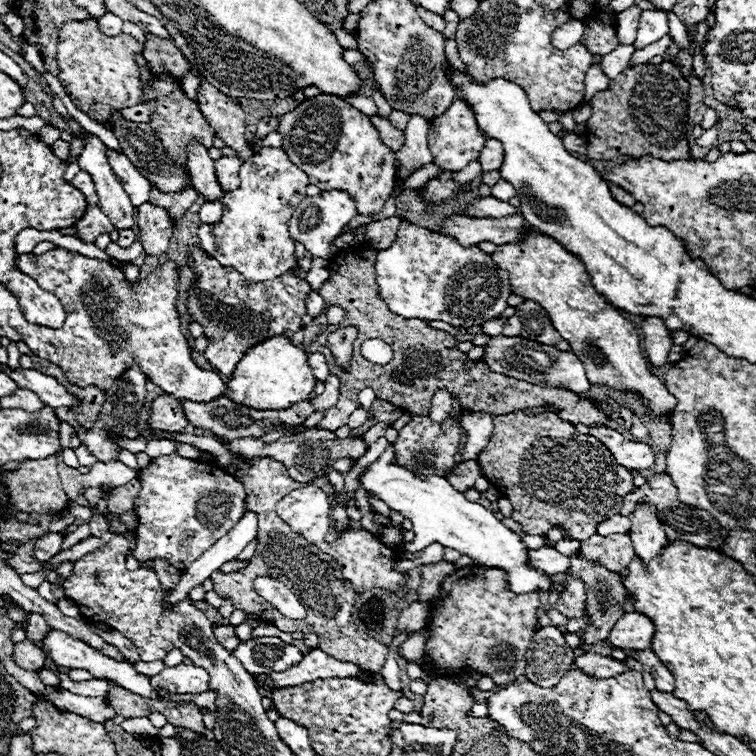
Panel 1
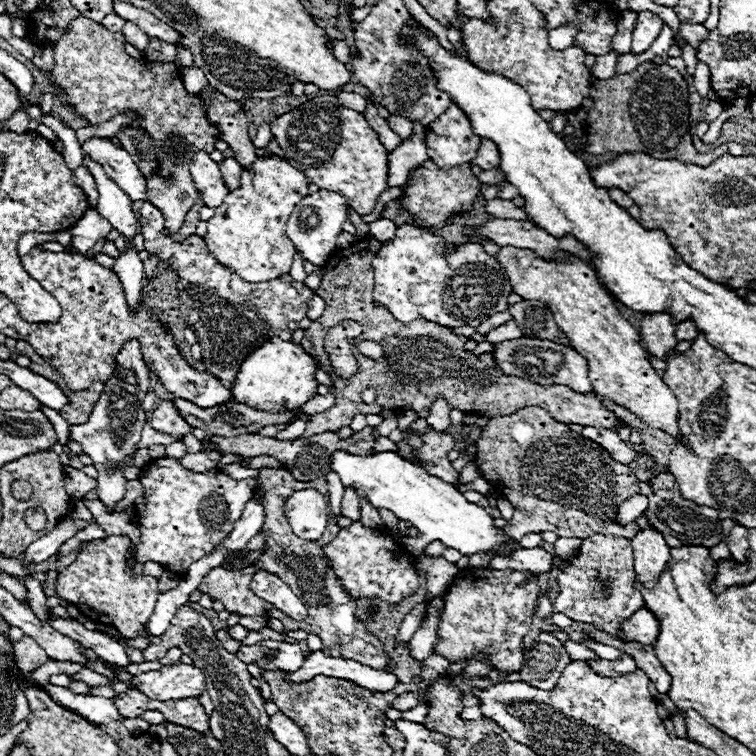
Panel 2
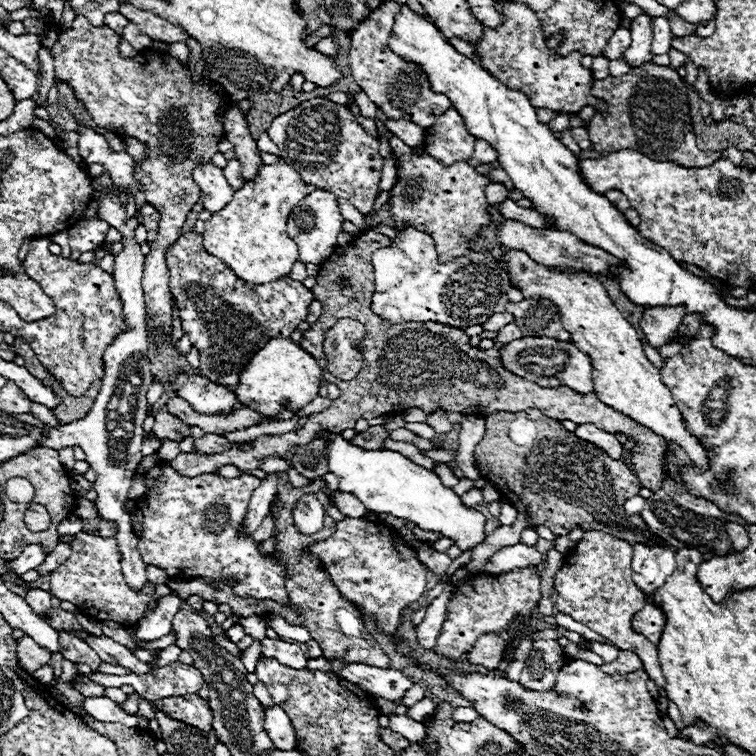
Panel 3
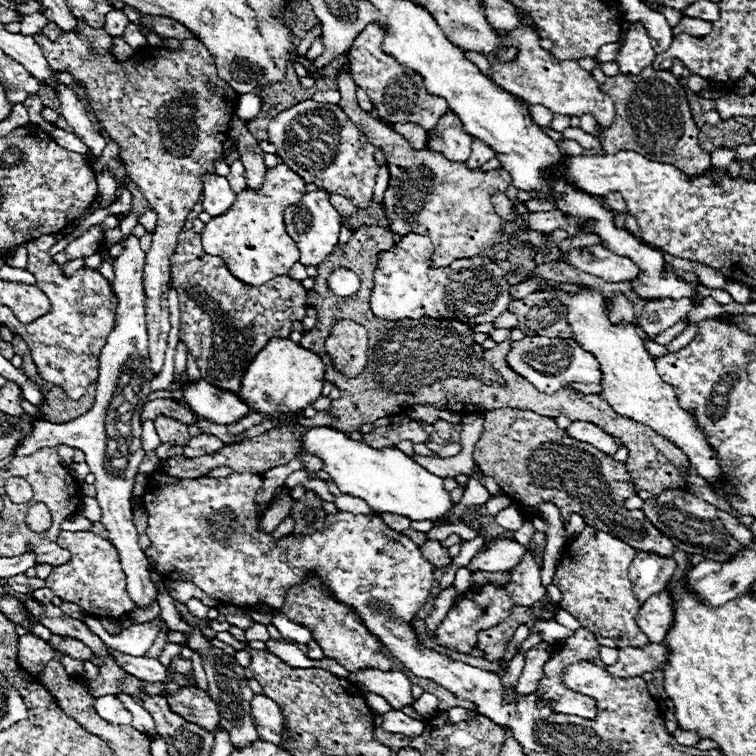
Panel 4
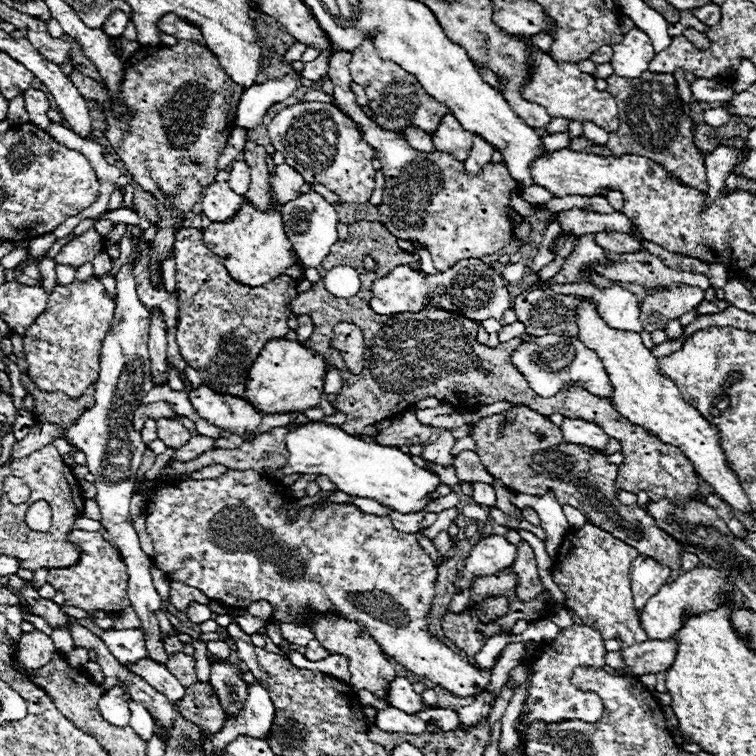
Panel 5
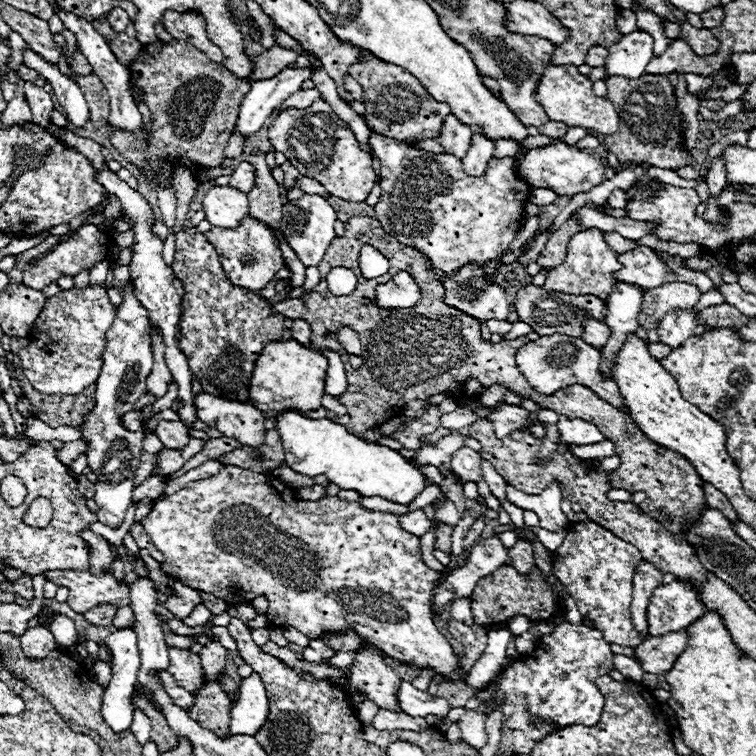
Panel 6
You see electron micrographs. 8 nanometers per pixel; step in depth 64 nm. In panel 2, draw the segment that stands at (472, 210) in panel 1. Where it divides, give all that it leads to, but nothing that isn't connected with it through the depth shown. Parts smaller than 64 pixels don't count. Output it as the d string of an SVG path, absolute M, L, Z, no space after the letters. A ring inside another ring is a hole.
M488 200L486 202L486 212L490 212L496 218L504 218L504 220L510 218L510 220L528 220L528 222L532 222L522 208L514 206L512 200Z

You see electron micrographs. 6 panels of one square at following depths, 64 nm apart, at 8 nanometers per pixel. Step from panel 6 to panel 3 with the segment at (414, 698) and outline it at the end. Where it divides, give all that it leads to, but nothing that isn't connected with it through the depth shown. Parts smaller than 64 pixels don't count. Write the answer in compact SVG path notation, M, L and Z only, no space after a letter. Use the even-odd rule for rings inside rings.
M310 658L310 666L306 668L334 672L336 676L342 676L352 684L360 686L364 692L372 696L382 696L390 702L400 702L410 688L410 680L400 670L394 668L384 670L366 664L342 666L338 660L328 660L328 658Z

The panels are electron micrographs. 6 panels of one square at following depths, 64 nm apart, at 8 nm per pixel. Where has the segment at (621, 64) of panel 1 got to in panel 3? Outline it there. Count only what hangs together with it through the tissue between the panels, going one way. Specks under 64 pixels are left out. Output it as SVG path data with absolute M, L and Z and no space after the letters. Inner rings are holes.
M598 56L598 58L592 58L592 74L594 74L594 80L604 80L604 78L608 78L610 74L608 74L608 64L610 64L610 60L608 58L602 58L602 56Z

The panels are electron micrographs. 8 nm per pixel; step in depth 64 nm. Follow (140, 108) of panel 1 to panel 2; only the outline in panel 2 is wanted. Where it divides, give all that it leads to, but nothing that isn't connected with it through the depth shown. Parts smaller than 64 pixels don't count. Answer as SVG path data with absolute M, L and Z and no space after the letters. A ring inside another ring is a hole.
M128 111L115 116L104 124L98 126L90 125L80 128L76 131L76 136L80 145L82 145L88 138L92 137L110 138L118 132L121 126L131 124L133 121L139 120L139 118L140 116L136 111Z

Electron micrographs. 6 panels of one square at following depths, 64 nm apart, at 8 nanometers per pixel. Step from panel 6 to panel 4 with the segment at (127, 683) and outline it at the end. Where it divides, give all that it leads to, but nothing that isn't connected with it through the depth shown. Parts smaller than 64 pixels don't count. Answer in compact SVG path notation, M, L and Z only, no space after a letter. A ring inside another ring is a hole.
M86 616L84 624L94 634L98 634L98 638L102 638L102 642L106 642L108 648L118 650L118 652L128 654L128 656L144 656L146 650L154 644L154 640L160 632L158 620L150 620L150 622L144 622L144 624L130 626L126 630L122 630L120 634L108 634L94 616ZM114 694L96 698L94 708L98 710L98 716L106 718L106 722L110 722L110 724L126 724L126 726L130 726L130 722L132 722L132 714L126 710L126 706Z

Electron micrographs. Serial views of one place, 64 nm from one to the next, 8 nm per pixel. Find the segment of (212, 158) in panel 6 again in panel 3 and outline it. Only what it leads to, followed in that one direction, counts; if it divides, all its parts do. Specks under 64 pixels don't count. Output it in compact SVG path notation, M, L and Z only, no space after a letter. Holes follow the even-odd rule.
M76 16L74 26L70 30L64 30L58 36L58 42L50 48L54 58L54 72L56 78L62 82L68 82L74 88L74 94L78 102L86 106L90 112L90 118L100 126L106 128L120 138L136 138L144 142L148 148L142 162L136 162L134 166L134 178L138 180L144 198L150 206L154 206L160 214L158 224L158 236L152 242L150 254L146 254L144 262L144 278L142 288L146 294L146 316L148 316L148 328L160 330L160 338L164 340L164 332L170 328L170 270L166 266L166 250L178 240L180 230L184 226L186 214L192 210L192 206L200 200L200 186L192 180L192 170L198 162L206 164L210 158L218 152L218 144L224 138L224 116L222 106L230 104L230 96L208 76L208 66L202 58L202 48L194 38L188 38L188 48L192 48L190 62L184 64L174 56L160 54L152 48L140 50L134 58L122 58L118 52L118 40L120 36L114 34L114 30L106 26L92 26L84 16Z

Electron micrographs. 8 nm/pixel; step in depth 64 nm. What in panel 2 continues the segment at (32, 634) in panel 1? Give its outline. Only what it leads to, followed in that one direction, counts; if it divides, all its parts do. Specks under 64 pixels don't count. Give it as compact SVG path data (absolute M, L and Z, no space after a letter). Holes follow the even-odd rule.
M24 580L24 586L28 588L28 600L30 600L30 608L32 612L46 620L48 618L48 604L46 604L46 594L42 592L42 586L38 580Z

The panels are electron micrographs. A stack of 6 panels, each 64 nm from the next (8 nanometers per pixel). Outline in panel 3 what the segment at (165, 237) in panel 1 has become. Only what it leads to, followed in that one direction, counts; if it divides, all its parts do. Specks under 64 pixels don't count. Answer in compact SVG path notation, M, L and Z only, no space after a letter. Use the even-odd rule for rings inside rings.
M146 204L142 210L140 210L140 216L138 216L138 222L148 230L148 242L154 242L156 238L156 230L158 230L158 222L160 222L160 216L156 214L156 210ZM186 232L178 238L178 242L168 250L166 264L170 268L170 290L180 306L182 332L190 338L192 346L200 354L200 372L210 382L236 388L240 380L240 372L250 362L250 358L264 348L270 338L290 338L296 326L306 320L306 310L312 302L312 290L302 286L302 282L292 280L290 276L278 278L274 282L266 282L266 286L250 286L242 282L220 258L208 254L202 246L202 234Z

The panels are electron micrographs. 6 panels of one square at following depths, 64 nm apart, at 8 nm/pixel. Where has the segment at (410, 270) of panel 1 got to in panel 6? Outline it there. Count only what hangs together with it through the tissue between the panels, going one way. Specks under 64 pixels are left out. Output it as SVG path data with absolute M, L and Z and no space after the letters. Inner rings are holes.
M466 266L450 276L442 278L446 288L444 302L458 310L464 310L478 320L506 320L508 300L504 288L488 284L486 272L480 266ZM400 272L376 288L376 302L382 308L410 308L418 302L420 290L410 274Z

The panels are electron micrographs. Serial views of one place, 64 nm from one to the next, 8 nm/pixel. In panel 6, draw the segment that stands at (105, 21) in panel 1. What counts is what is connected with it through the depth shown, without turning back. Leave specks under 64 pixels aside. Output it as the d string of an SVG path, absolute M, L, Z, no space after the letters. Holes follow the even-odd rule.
M112 8L108 14L108 22L110 22L110 26L114 26L114 30L124 30L130 24L130 18L128 18L126 10Z

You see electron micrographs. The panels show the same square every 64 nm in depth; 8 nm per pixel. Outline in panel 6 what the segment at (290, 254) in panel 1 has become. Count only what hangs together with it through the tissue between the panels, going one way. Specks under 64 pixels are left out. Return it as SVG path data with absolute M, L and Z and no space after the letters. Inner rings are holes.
M288 160L282 164L282 170L284 170L284 188L286 188L286 190L288 190L288 188L294 188L300 172L298 172L296 166L292 166ZM246 216L246 220L242 220L242 226L238 226L238 230L210 228L206 232L206 238L210 238L210 244L218 250L222 270L226 272L228 280L234 286L242 286L252 292L260 290L274 278L278 270L284 268L284 258L282 252L278 250L276 234L270 228L266 228L266 224L254 220L252 216Z

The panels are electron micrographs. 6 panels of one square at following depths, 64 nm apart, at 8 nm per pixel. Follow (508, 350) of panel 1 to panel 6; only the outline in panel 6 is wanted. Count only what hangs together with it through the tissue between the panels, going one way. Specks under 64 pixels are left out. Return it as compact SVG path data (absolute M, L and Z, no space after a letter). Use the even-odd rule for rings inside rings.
M566 334L542 336L542 338L522 346L522 350L518 350L516 358L518 358L518 368L522 370L522 374L526 374L526 380L540 394L552 394L554 390L558 390L562 386L570 386L570 384L584 384L590 390L594 390L600 398L610 402L614 408L618 408L622 412L628 410L616 382L600 378L600 372L598 372L600 352L594 346L586 344L582 338L574 338L574 336L566 336Z

